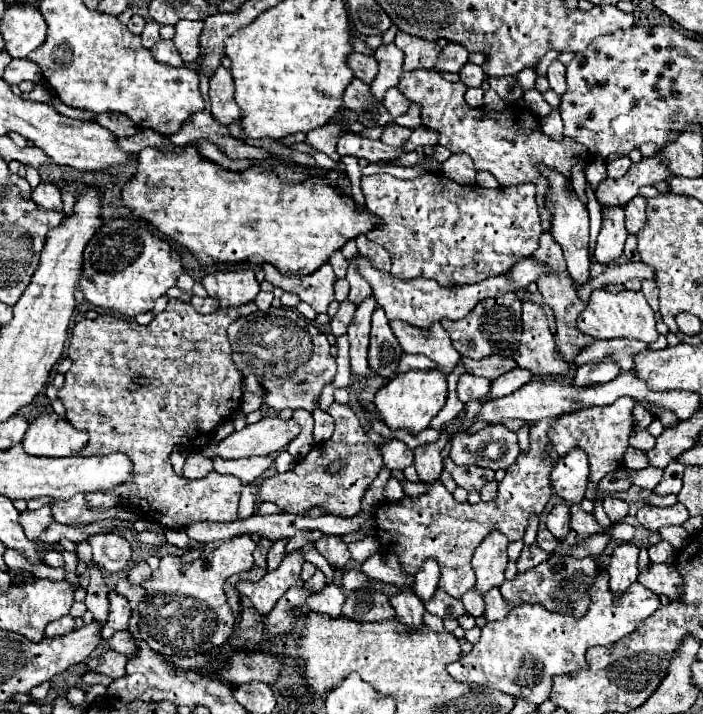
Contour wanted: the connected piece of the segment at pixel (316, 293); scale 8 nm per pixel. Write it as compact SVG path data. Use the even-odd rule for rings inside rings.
M264 264L266 280L284 292L294 292L302 302L310 304L316 312L326 312L328 304L334 300L334 282L336 276L330 264L324 264L308 276L288 276L278 272L272 264Z

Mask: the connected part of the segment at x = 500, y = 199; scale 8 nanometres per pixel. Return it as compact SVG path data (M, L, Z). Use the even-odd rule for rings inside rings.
M430 172L414 180L398 180L390 174L374 174L362 178L362 194L366 198L368 210L382 218L382 228L366 234L368 240L384 246L392 258L390 274L398 280L432 278L444 288L476 284L490 276L502 276L512 270L512 266L524 258L530 258L538 248L538 238L542 234L540 214L536 204L536 186L518 184L506 188L480 188L462 186L446 178L440 172Z

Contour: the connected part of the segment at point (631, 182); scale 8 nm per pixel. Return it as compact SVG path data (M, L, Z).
M656 154L650 158L642 156L642 160L638 164L632 164L622 178L604 180L596 190L596 198L600 206L626 206L642 186L662 182L670 176L672 172L668 170L660 156Z

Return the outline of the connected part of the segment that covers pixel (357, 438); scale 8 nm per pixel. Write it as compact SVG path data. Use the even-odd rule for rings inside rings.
M332 402L326 412L334 418L336 424L332 438L324 444L318 444L302 462L296 464L294 470L264 480L260 486L262 502L274 502L290 514L306 514L312 506L324 506L334 516L342 518L350 518L360 512L360 500L364 492L384 466L382 456L378 452L380 444L366 438L356 414L350 410L348 404ZM332 460L340 460L344 464L344 472L340 472L340 476L328 476L326 468Z

